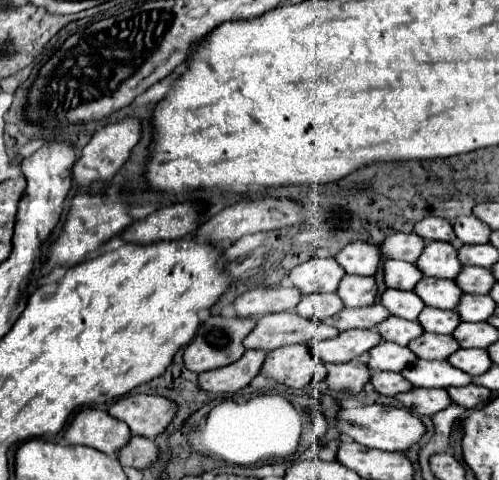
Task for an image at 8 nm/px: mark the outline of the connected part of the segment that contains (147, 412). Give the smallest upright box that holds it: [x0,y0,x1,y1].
[108,395,178,439]

